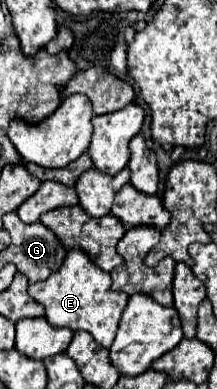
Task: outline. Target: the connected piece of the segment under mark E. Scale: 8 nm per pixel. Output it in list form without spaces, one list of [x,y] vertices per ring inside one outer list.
[[[80,248],[68,250],[60,270],[50,274],[44,282],[30,284],[28,294],[46,308],[46,320],[52,326],[66,326],[74,332],[86,330],[104,348],[110,348],[120,316],[128,302],[128,296],[124,292],[112,290],[110,274],[100,270]]]

